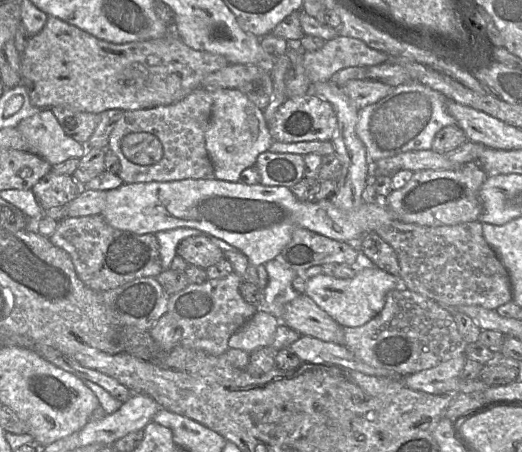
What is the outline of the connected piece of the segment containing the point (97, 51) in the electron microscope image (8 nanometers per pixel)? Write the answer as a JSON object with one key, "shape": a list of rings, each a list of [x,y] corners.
{"shape":[[[49,16],[43,29],[36,35],[29,38],[25,50],[21,54],[21,83],[26,87],[30,103],[34,107],[65,107],[74,111],[90,112],[101,114],[109,109],[120,109],[122,111],[131,111],[139,109],[153,108],[156,106],[174,104],[189,95],[195,89],[202,87],[202,80],[209,74],[216,72],[229,65],[228,60],[218,54],[206,51],[194,50],[183,43],[175,29],[169,29],[167,34],[159,39],[144,41],[133,41],[125,44],[114,44],[87,33],[78,27],[68,24],[56,17]]]}

